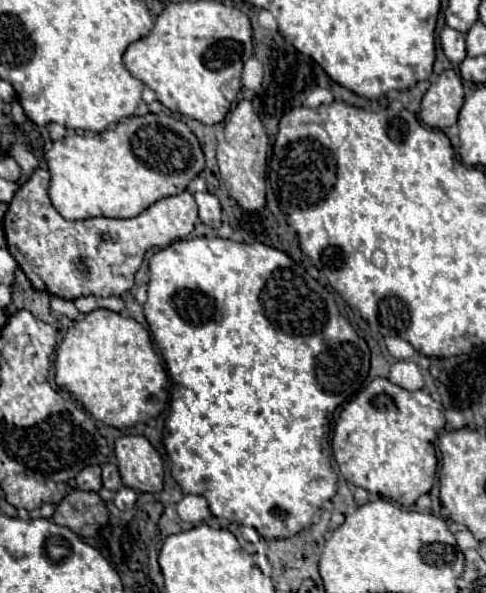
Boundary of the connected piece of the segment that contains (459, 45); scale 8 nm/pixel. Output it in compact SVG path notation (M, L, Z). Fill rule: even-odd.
M445 27L441 31L441 45L443 45L443 51L445 51L447 59L453 65L461 63L461 59L467 57L467 53L465 53L465 35L451 29L451 27Z

